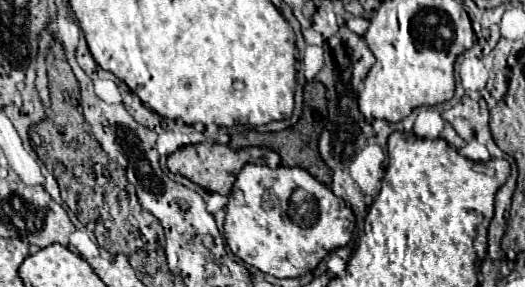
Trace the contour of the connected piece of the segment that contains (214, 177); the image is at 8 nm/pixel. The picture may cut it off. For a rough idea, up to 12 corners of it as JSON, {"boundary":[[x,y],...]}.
{"boundary":[[218,143],[186,145],[168,169],[206,191],[228,195],[246,163],[278,167],[266,147],[232,151]]}

